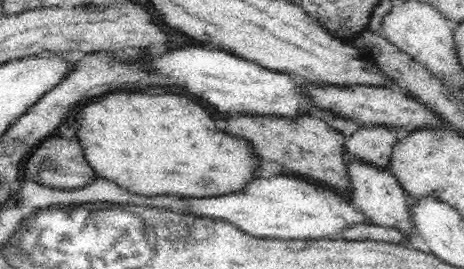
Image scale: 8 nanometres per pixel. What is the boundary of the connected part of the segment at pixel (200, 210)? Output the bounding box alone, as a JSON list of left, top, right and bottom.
[186,174,407,245]

